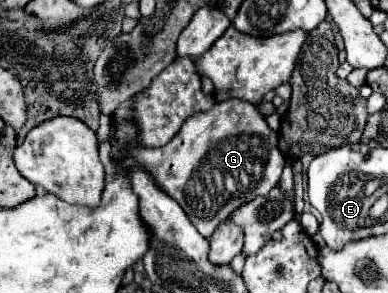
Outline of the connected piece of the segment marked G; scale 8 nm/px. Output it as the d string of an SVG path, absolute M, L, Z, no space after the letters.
M227 99L221 103L215 103L209 111L191 115L187 123L179 129L179 135L171 139L171 143L163 147L139 147L139 151L133 153L133 159L141 163L157 181L157 185L175 199L191 223L205 235L211 237L219 223L223 223L235 209L249 203L251 199L259 195L267 195L271 187L277 185L283 171L283 155L277 147L277 133L271 131L265 123L265 119L259 115L257 107L243 101L243 99Z

